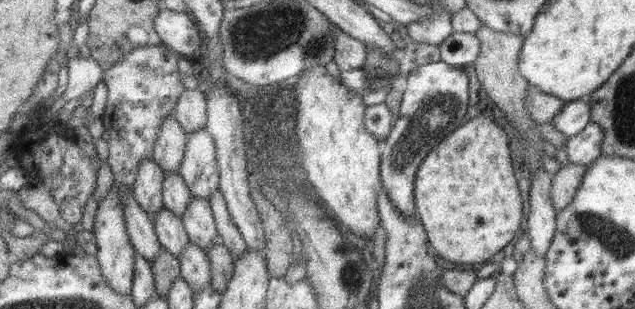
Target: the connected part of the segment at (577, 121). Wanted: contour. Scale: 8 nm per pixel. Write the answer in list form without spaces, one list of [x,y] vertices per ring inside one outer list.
[[[587,99],[565,102],[551,118],[551,125],[567,139],[580,133],[590,122]]]

